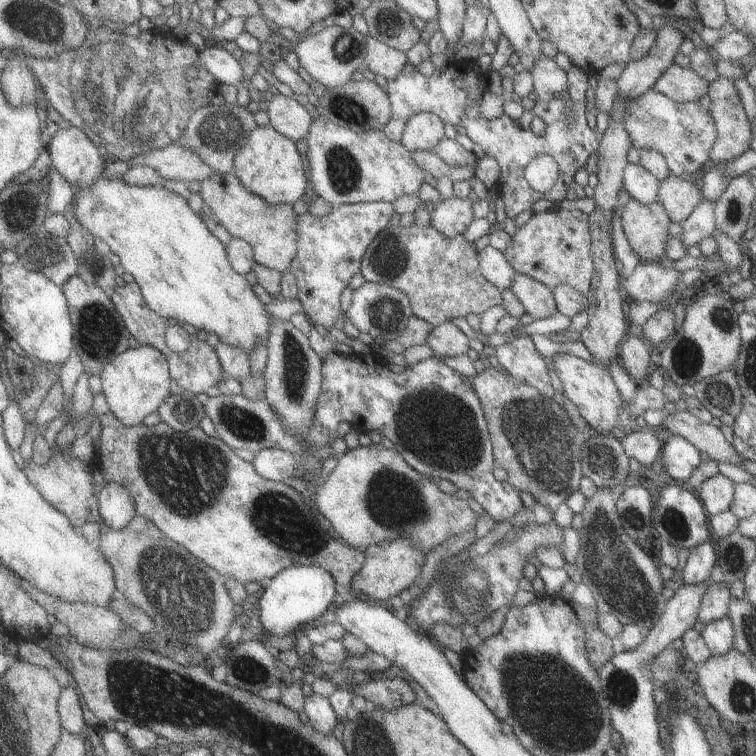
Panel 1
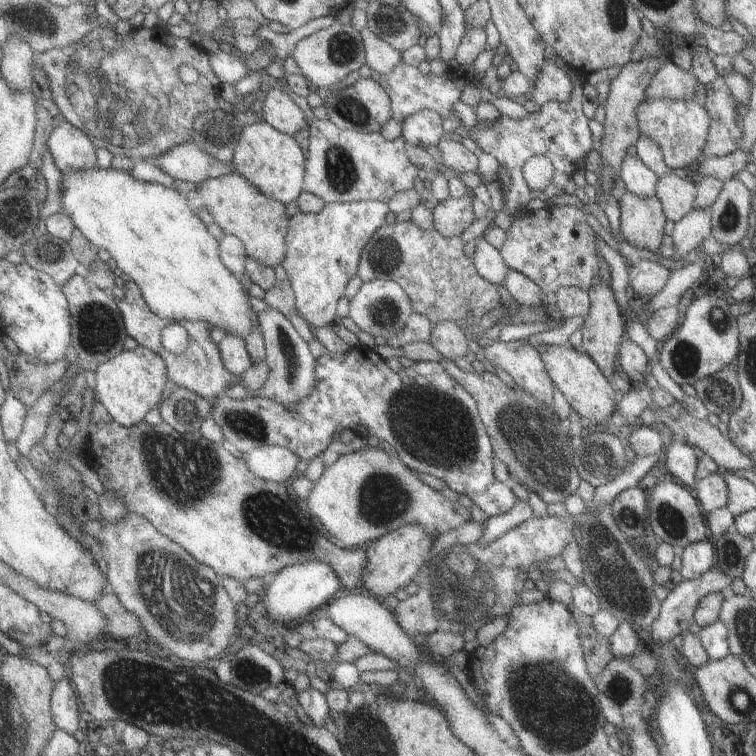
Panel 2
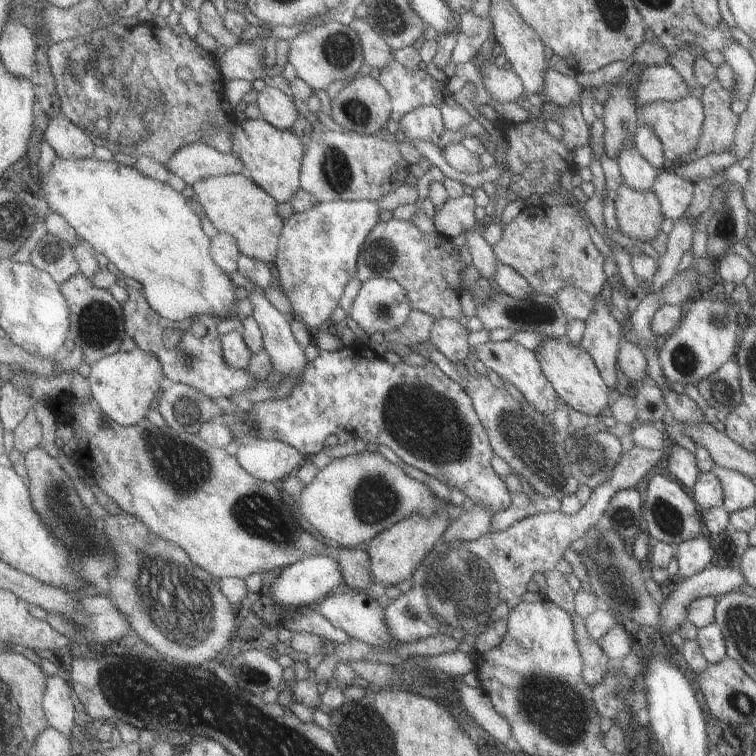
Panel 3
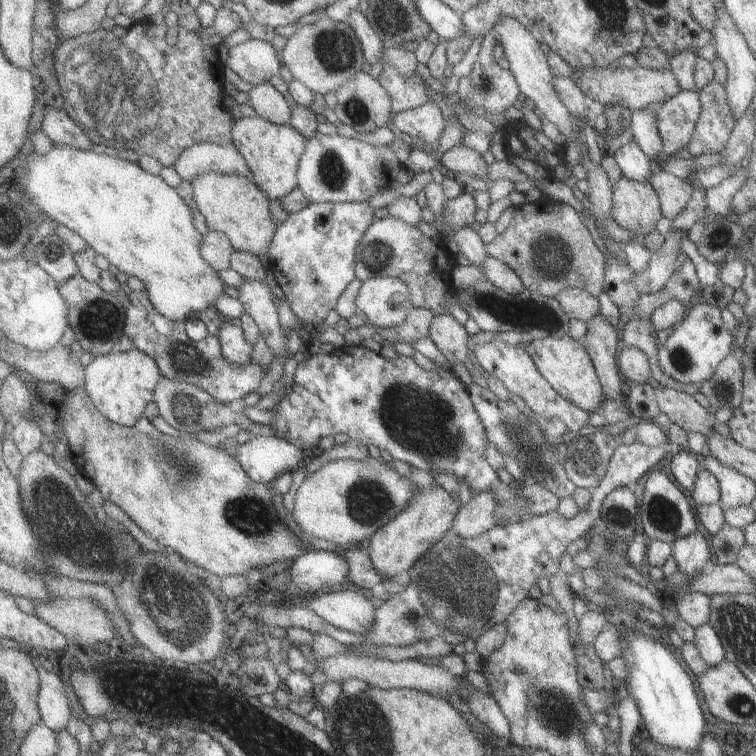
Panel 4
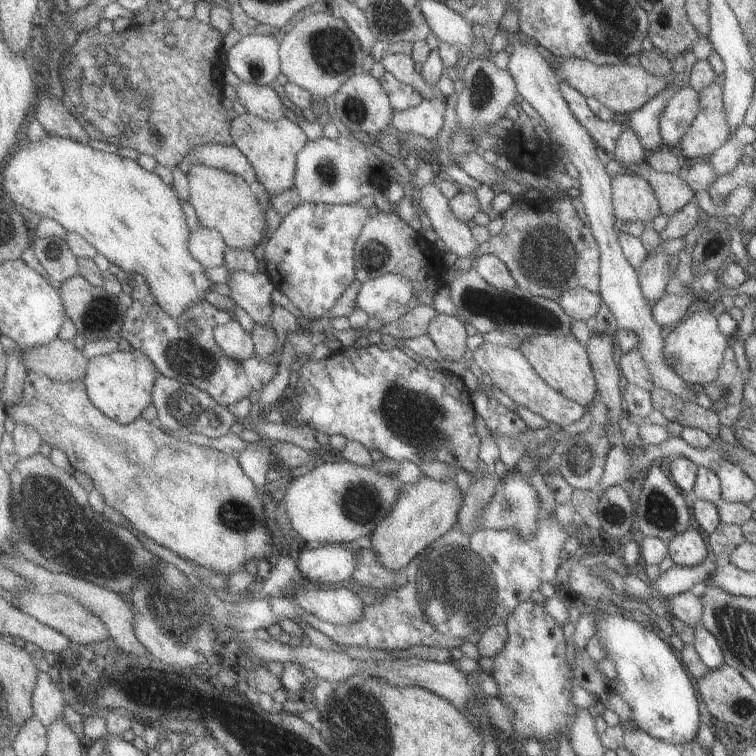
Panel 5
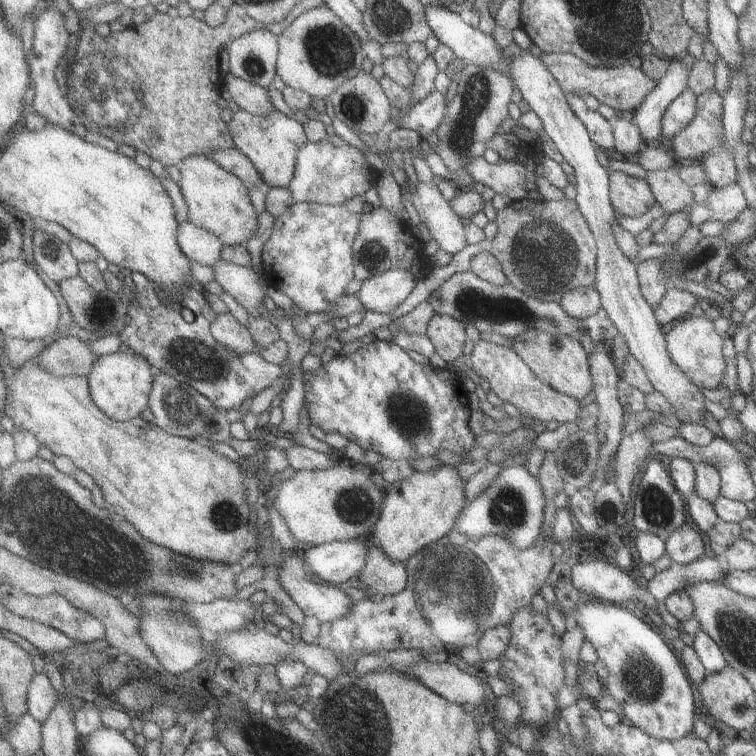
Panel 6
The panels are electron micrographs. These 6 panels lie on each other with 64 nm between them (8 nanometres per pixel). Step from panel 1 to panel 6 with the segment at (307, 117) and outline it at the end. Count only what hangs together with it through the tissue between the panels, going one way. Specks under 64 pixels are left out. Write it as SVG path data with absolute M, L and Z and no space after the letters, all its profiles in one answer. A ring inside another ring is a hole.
M230 72L225 74L224 85L232 100L241 109L245 109L251 114L267 116L277 110L269 100L267 88L263 88L263 86L243 80Z

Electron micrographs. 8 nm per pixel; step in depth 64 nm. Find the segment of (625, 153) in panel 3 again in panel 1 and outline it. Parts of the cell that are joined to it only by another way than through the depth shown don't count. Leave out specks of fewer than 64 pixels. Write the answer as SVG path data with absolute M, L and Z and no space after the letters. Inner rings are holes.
M627 163L621 175L623 190L641 204L657 201L658 182L639 163Z

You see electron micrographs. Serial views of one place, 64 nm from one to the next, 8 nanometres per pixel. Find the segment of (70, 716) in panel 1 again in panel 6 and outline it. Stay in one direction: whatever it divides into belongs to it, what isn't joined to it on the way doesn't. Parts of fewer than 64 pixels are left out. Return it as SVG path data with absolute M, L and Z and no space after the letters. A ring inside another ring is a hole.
M44 672L36 674L29 687L27 701L29 714L34 716L39 722L44 723L49 718L49 714L53 712L59 696L61 696L58 693Z

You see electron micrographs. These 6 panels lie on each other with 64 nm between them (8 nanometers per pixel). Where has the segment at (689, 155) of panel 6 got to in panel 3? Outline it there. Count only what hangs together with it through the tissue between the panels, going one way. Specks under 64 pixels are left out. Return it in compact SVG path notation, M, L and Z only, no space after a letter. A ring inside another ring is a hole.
M715 78L703 87L699 100L703 122L693 154L701 158L709 153L728 151L738 121L738 116L729 109L732 102L730 92Z

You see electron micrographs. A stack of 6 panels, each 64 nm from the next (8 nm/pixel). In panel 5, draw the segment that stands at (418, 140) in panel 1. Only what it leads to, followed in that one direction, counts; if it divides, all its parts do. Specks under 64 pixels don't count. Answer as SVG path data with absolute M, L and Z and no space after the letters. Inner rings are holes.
M433 96L431 100L422 100L416 107L405 111L395 111L392 129L406 131L434 142L443 123L443 100Z

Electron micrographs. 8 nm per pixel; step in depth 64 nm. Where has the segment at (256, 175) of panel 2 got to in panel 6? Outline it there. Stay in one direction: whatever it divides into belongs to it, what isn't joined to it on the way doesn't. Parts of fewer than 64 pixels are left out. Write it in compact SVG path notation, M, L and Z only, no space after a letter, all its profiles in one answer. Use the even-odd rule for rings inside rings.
M239 109L232 114L228 126L234 136L236 147L251 160L270 188L285 188L291 184L299 151L308 143L301 122L295 120L293 115L287 116L277 110L267 116L259 116L245 109Z

